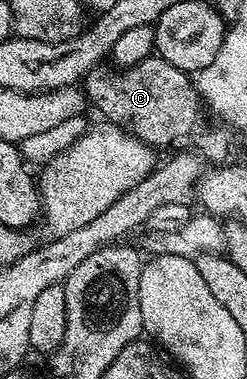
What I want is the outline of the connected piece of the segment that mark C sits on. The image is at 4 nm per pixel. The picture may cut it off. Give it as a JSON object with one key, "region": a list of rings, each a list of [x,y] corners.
{"region":[[[156,54],[143,58],[130,68],[114,70],[112,67],[98,66],[85,75],[83,91],[88,103],[93,104],[102,112],[104,119],[111,124],[120,124],[122,128],[139,137],[144,144],[154,150],[160,148],[173,148],[169,150],[185,150],[190,147],[192,140],[201,136],[201,112],[203,101],[197,93],[196,83],[191,79],[190,73],[171,66],[163,57]]]}

